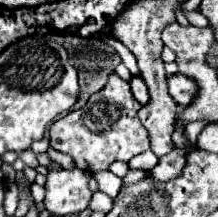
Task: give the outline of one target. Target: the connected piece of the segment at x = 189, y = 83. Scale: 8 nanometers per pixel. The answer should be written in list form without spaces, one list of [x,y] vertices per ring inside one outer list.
[[[172,74],[168,76],[168,90],[170,90],[170,96],[180,104],[180,106],[186,106],[190,104],[190,100],[194,98],[194,80],[182,76],[182,74]]]

